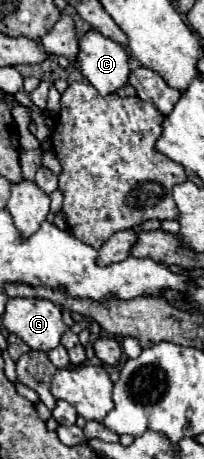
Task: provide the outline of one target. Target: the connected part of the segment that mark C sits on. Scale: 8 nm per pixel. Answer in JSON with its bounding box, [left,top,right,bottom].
[78,30,130,96]

